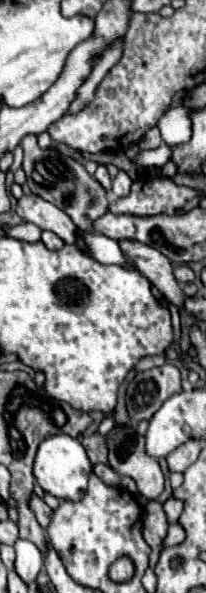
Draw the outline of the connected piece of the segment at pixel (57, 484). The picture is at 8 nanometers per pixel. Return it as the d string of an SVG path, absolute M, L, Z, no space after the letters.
M52 435L52 437L46 437L38 445L38 453L34 459L36 483L46 493L52 493L60 501L64 501L64 499L78 501L86 493L90 471L92 471L92 463L90 463L90 459L78 439L74 439L70 435Z

